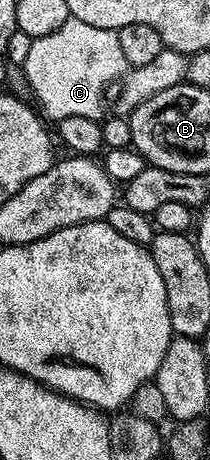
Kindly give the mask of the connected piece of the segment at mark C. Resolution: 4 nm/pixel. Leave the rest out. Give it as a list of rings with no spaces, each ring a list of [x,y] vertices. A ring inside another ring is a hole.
[[[71,17],[62,29],[33,39],[30,53],[22,64],[27,90],[37,99],[39,110],[52,121],[62,117],[100,119],[105,114],[104,90],[111,83],[119,84],[129,70],[115,31],[98,29]]]

